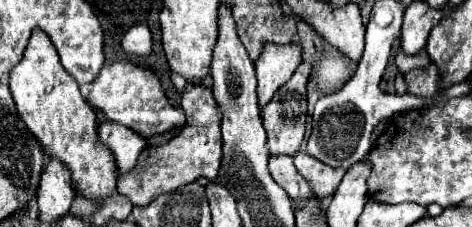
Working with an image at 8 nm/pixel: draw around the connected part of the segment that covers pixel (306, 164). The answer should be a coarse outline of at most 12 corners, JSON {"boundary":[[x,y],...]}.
{"boundary":[[306,152],[294,156],[294,166],[324,198],[346,174],[320,164]]}

